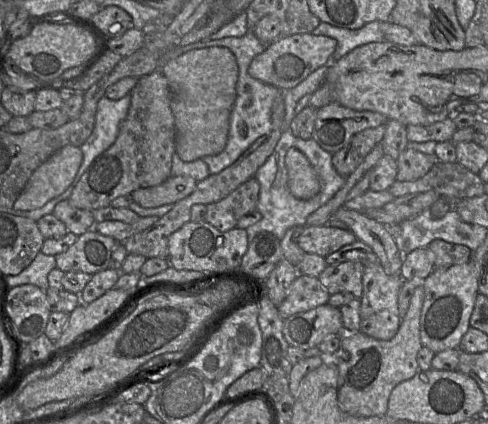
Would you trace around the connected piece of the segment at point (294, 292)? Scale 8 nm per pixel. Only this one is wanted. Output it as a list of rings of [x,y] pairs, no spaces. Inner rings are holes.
[[[299,275],[293,281],[285,300],[277,307],[282,319],[327,304],[330,295],[318,278]]]

